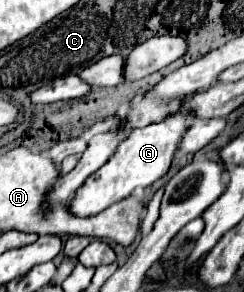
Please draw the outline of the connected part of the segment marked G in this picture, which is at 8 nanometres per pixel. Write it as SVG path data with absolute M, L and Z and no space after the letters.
M178 110L164 118L162 122L152 122L144 128L136 128L130 132L130 136L118 146L114 156L98 168L80 190L76 190L76 196L70 200L70 212L76 216L92 216L98 214L100 210L112 206L114 202L126 198L132 194L136 188L148 188L152 186L158 178L162 178L174 158L174 152L180 146L182 136L188 130L188 116L190 112Z

